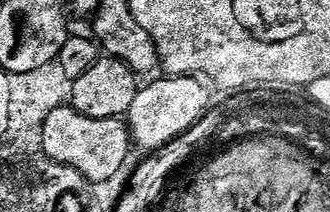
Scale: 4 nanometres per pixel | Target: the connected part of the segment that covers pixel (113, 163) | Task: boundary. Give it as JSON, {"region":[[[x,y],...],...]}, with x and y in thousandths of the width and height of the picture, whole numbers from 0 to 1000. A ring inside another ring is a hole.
{"region":[[[215,495],[152,528],[139,604],[127,604],[127,722],[167,764],[224,792],[282,868],[336,863],[388,745],[388,703],[403,703],[403,642],[385,571],[361,557],[285,566],[248,547]]]}

